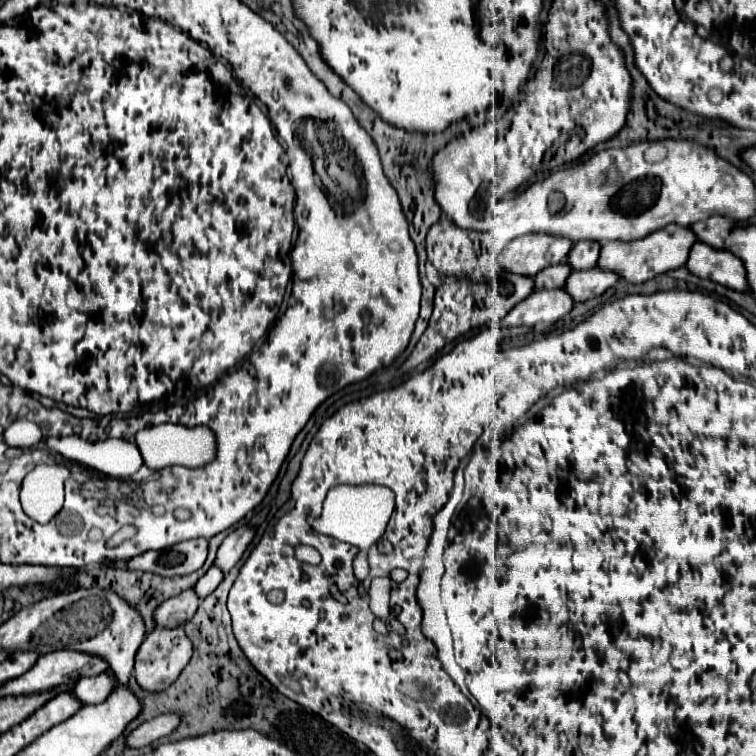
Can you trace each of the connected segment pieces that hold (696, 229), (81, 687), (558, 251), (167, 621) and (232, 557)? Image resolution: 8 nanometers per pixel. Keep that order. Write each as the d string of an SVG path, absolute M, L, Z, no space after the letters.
M710 216L704 220L694 222L694 226L690 226L690 230L696 234L696 238L704 244L710 244L718 250L724 248L724 234L728 234L734 228L734 222L722 216Z
M98 674L94 678L82 678L72 686L72 694L78 696L78 702L86 704L100 704L112 692L114 680L106 674Z
M526 234L512 240L500 254L498 264L502 270L510 270L522 276L534 276L546 266L564 262L572 242L566 238L554 238L548 234Z
M186 590L162 602L162 606L154 610L154 622L156 626L164 626L164 628L184 626L188 620L192 620L196 610L198 610L198 596L192 590Z
M246 524L236 528L234 532L230 532L224 542L220 544L218 552L216 552L216 560L214 560L214 566L222 570L222 574L226 574L244 554L244 550L248 548L248 544L252 542L254 538L254 530L248 528Z

